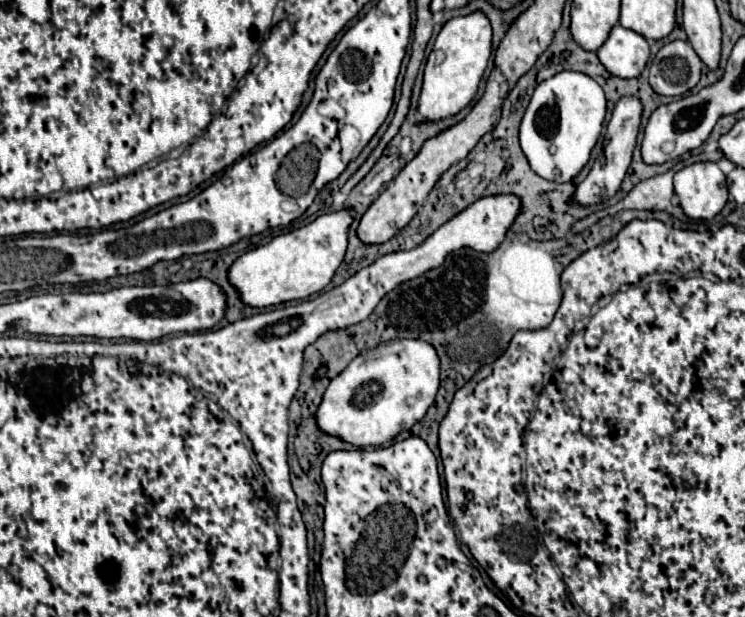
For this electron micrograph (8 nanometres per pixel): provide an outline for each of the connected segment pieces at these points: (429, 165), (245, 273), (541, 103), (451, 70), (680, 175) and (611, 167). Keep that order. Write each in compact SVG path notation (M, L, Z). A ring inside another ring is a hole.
M489 76L487 88L483 98L473 106L473 110L453 128L441 132L439 136L427 140L423 144L423 148L419 150L419 154L397 174L397 178L393 178L387 186L387 190L369 206L369 210L365 212L365 216L361 218L361 224L357 228L357 236L365 242L365 244L383 244L389 238L393 238L401 228L405 228L413 216L419 212L419 208L423 206L423 202L427 200L429 192L431 192L431 184L437 184L437 180L443 176L443 172L463 160L479 142L479 138L487 132L491 132L495 128L495 124L501 118L501 106L503 106L503 96L499 92L499 84Z
M353 210L323 214L311 224L281 234L269 244L259 246L237 258L229 270L229 282L239 288L245 304L255 308L277 306L281 302L305 300L321 292L337 272L347 250L347 230L353 222Z
M559 72L541 82L521 120L519 140L529 166L545 180L555 180L553 168L561 170L555 182L571 182L589 162L591 150L605 122L605 94L597 82L581 72ZM555 146L555 154L549 148Z
M481 12L451 18L439 32L433 52L427 58L423 88L417 104L421 122L437 122L461 112L477 94L479 82L491 58L491 26Z
M715 162L681 168L673 178L675 194L687 218L711 220L727 202L727 178Z
M621 98L615 108L613 108L613 116L607 124L607 130L605 130L605 150L603 150L603 160L595 160L589 176L577 184L575 192L573 192L573 202L579 204L579 206L595 206L607 198L613 198L615 192L619 190L623 178L625 178L625 172L631 164L631 154L633 154L633 148L635 148L635 142L637 142L637 134L639 134L639 126L641 126L641 102L639 98Z

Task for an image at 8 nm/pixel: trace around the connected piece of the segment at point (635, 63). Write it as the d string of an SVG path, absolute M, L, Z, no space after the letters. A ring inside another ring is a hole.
M617 24L605 44L597 50L597 56L609 74L617 78L635 78L647 66L649 44L637 32Z

